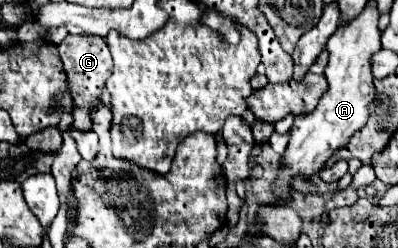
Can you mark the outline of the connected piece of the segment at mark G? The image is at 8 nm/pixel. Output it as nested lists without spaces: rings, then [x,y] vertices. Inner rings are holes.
[[[69,34],[59,46],[59,56],[63,58],[63,68],[67,72],[71,100],[73,100],[73,126],[77,130],[91,130],[91,118],[89,118],[89,106],[95,96],[101,96],[101,90],[105,86],[105,80],[109,78],[113,70],[111,54],[107,48],[105,38],[101,36],[73,36]]]

